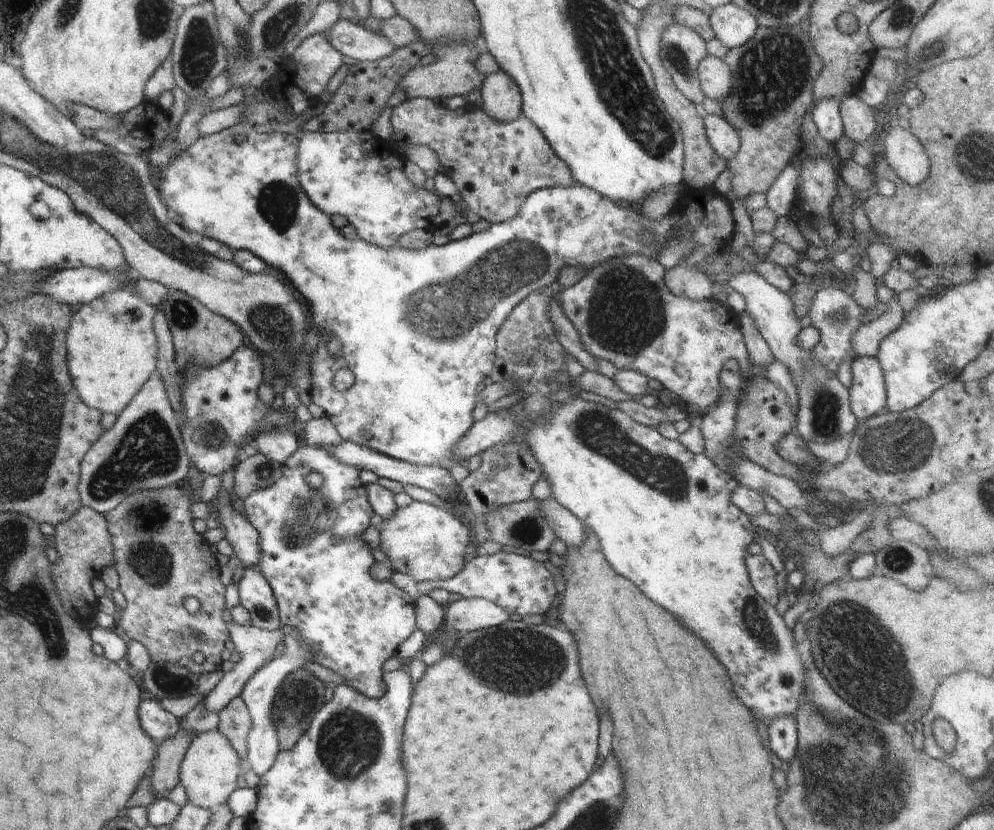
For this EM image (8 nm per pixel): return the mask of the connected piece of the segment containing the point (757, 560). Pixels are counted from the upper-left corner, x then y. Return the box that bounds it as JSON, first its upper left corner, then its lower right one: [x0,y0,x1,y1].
[746,554,779,606]

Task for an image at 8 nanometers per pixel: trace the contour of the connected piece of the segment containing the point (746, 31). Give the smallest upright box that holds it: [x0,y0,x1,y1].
[708,2,760,49]

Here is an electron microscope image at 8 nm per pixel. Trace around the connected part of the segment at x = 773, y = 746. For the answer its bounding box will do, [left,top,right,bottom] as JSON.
[767,717,797,762]

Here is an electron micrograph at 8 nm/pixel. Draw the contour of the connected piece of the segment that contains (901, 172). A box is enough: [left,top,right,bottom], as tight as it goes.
[880,126,931,185]

